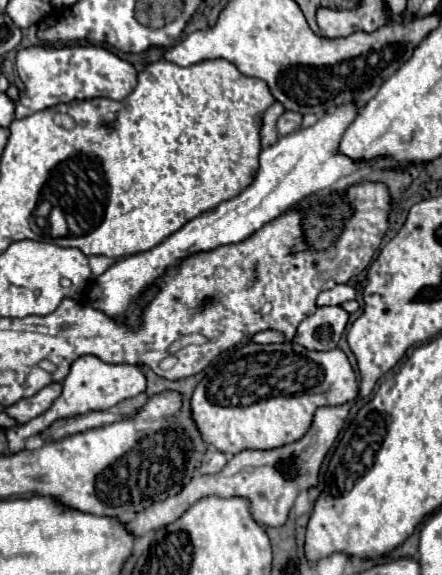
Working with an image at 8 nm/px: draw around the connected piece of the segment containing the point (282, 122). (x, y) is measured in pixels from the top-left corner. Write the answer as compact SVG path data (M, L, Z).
M284 112L280 118L278 118L278 132L280 136L286 136L290 132L296 132L300 128L300 122L302 122L302 114L298 112Z

